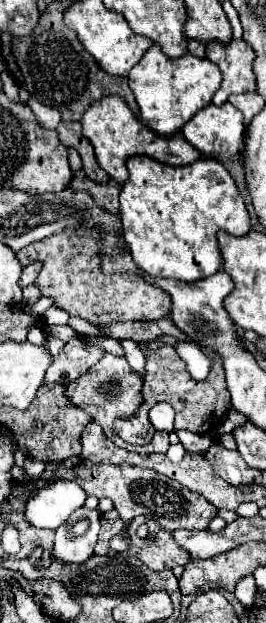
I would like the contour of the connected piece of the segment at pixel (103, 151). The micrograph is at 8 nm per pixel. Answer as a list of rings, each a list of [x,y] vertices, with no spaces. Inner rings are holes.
[[[115,95],[105,97],[105,99],[97,101],[95,105],[91,105],[85,111],[81,123],[83,123],[83,135],[91,141],[99,165],[109,173],[109,177],[113,177],[121,185],[129,179],[129,171],[127,171],[125,163],[133,155],[149,155],[149,157],[153,157],[165,165],[173,165],[173,167],[189,165],[201,157],[201,153],[193,145],[189,145],[189,141],[185,141],[185,137],[181,133],[175,133],[171,137],[161,137],[161,135],[155,135],[153,131],[149,131],[133,115],[133,111],[127,107],[127,103]]]

